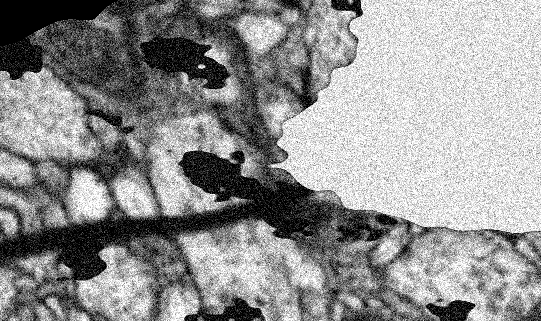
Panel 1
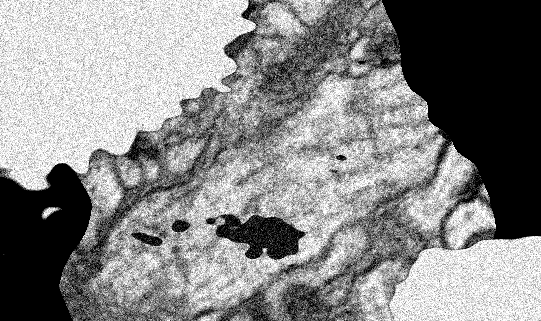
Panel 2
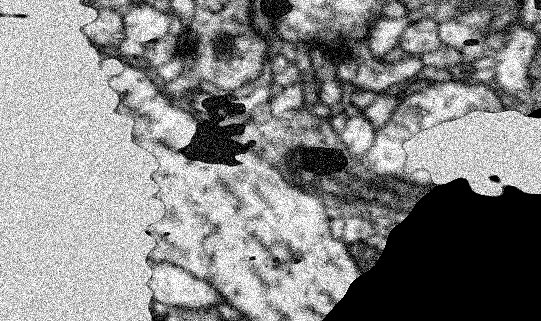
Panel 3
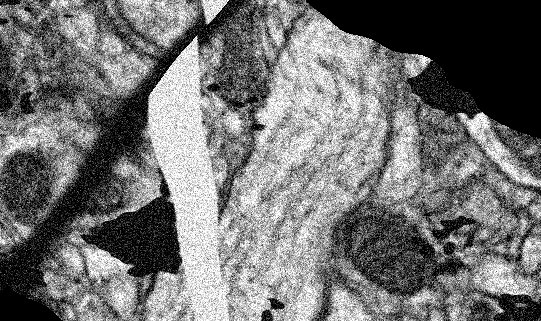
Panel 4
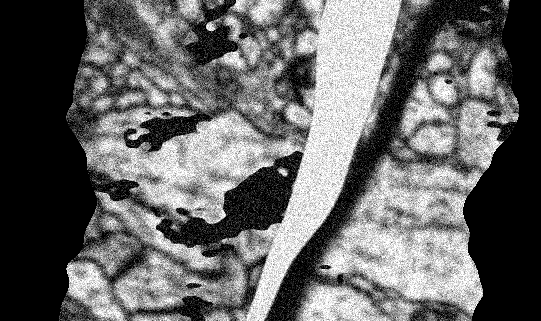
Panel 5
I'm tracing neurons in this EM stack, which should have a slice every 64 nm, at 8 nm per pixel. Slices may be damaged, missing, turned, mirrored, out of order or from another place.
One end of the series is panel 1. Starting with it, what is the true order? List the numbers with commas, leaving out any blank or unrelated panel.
1, 2, 3, 4, 5

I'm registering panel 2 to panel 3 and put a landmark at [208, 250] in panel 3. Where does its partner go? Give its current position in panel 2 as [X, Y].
[331, 195]

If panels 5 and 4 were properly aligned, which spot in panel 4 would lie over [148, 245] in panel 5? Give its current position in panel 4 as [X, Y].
[419, 128]

